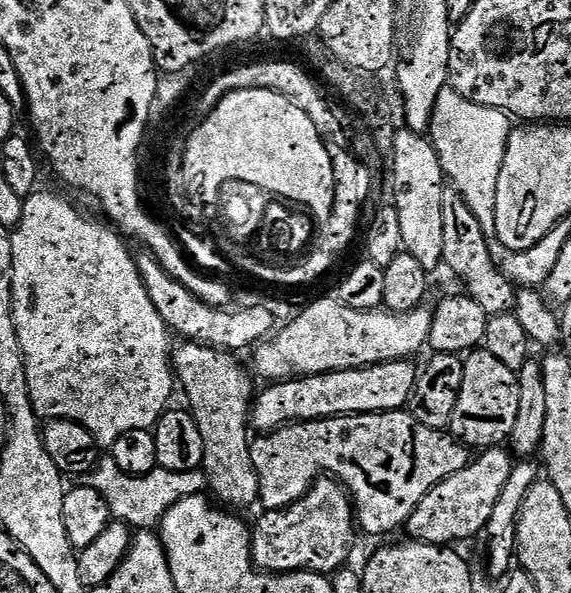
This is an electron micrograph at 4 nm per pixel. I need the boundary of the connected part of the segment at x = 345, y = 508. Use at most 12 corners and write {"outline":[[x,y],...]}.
{"outline":[[321,476],[261,513],[261,571],[331,575],[358,535],[343,482]]}

